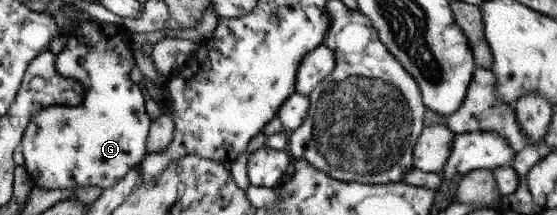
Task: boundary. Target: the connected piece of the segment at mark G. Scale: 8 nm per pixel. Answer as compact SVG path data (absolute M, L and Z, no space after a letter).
M87 16L89 20L66 22L69 32L67 43L55 55L57 74L76 80L85 88L85 96L77 106L51 105L37 111L32 117L20 142L24 166L29 171L35 186L45 190L74 188L78 186L99 186L102 189L115 185L123 179L131 167L135 167L148 154L146 144L151 119L145 111L143 87L136 85L129 72L136 67L133 49L129 42L130 30L124 25L115 26Z

